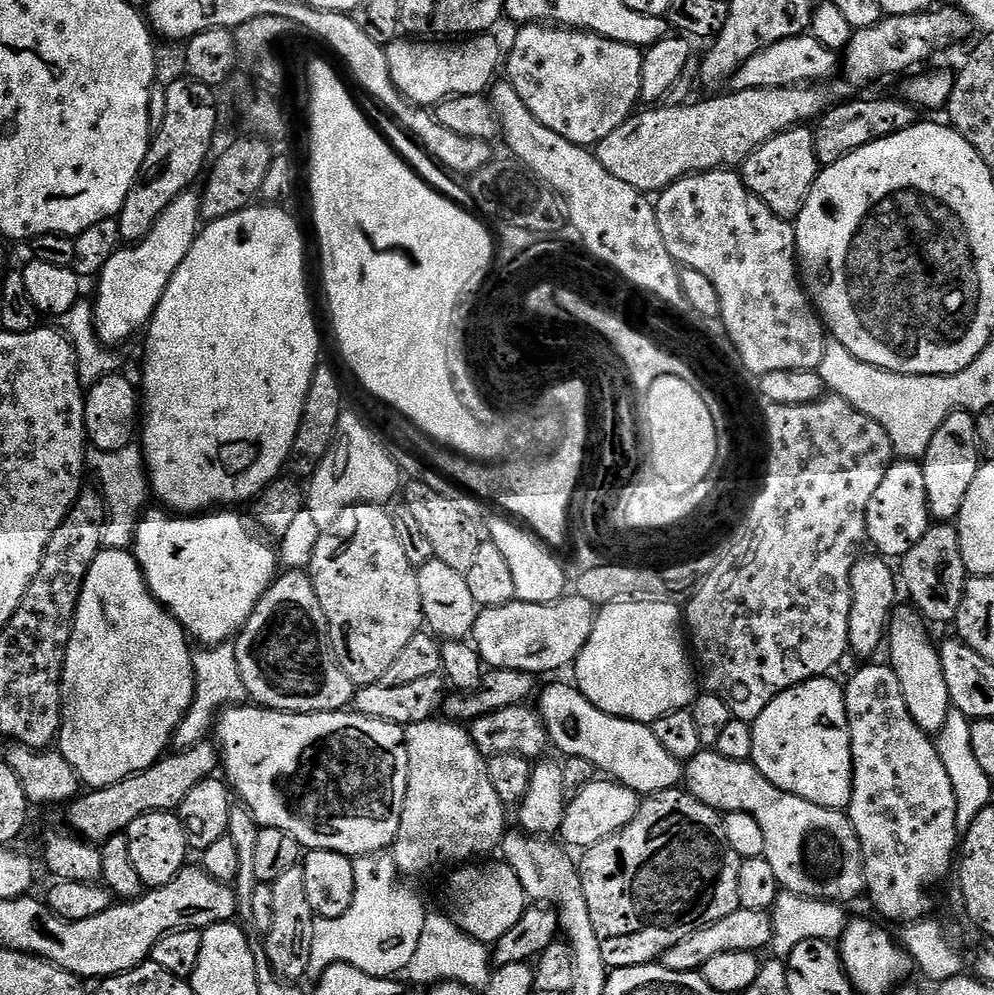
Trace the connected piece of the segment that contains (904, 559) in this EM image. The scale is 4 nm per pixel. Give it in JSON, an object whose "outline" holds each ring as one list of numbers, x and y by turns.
{"outline":[[936,522,922,534,922,539,898,560,898,580,908,591,911,607,915,608,929,625,951,625,962,606,964,591,970,573,962,558,962,542,955,523]]}

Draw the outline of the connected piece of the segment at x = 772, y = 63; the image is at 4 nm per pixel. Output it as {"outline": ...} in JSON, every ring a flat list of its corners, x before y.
{"outline":[[810,34,786,38,782,42,774,42,766,50,754,54,742,65,730,81,731,91,754,90,755,88,795,88,812,86,824,82,827,76,838,72,838,56,833,49,822,46]]}

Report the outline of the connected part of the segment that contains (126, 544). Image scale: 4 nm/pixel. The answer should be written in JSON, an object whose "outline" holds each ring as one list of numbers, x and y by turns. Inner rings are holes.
{"outline":[[133,442,122,450,113,452,92,450,87,453,86,464,91,471,92,468,96,471,96,476,100,479,98,491,104,497,106,523,103,547,131,549,136,539,136,528,146,512,144,507,148,504,148,496,150,500,150,481,144,463,143,447]]}

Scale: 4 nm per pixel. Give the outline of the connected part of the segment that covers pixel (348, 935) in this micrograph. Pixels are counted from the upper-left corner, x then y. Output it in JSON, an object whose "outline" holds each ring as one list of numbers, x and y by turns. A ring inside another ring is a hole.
{"outline":[[383,852,355,857,353,866,354,900,349,910,341,918,317,917,315,922,308,967,311,979,319,979,326,969,336,964,352,965,363,973,387,979,407,969,418,947,428,909,414,889,392,884,398,870,392,854]]}

